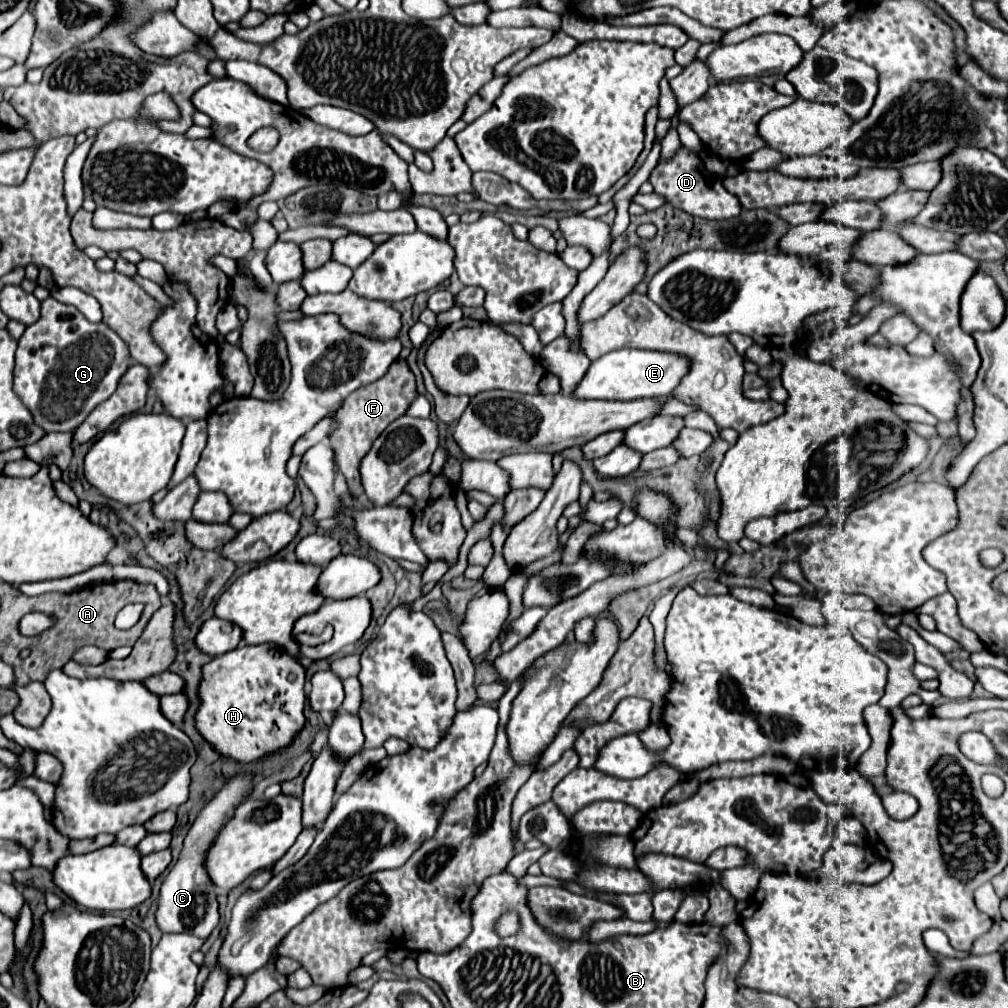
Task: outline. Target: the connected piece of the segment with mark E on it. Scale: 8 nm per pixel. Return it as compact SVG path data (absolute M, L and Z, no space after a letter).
M621 348L609 352L595 362L591 362L583 382L579 382L579 390L575 390L577 398L597 398L597 400L635 400L635 398L661 398L669 396L681 378L689 372L689 358L673 352L659 350L633 350Z

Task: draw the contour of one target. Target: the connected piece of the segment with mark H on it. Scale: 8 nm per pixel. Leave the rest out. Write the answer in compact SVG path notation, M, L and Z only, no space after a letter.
M271 644L259 646L239 646L223 656L217 656L203 668L203 680L199 686L201 706L197 712L197 726L203 738L219 750L241 762L253 762L277 748L285 748L293 742L293 736L303 728L305 716L305 668L299 664L299 658L289 656L285 650Z

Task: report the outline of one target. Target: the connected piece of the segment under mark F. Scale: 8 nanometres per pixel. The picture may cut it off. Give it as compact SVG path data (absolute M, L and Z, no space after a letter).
M399 358L399 360L395 360L391 364L387 374L379 382L373 382L371 386L359 388L359 390L355 390L355 394L349 394L347 400L343 402L343 406L335 412L337 428L333 428L333 432L329 434L329 442L331 442L333 450L335 450L337 468L345 474L353 496L361 496L363 494L361 476L359 476L359 464L363 460L363 454L369 452L371 444L379 438L379 434L393 420L397 420L399 416L403 416L407 412L407 408L411 406L411 402L415 398L417 398L415 376L409 370L407 362Z

